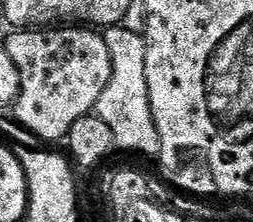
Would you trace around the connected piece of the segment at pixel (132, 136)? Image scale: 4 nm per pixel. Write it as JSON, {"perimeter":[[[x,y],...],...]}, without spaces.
{"perimeter":[[[121,25],[106,28],[102,36],[105,45],[109,45],[109,55],[113,57],[113,73],[109,77],[109,85],[105,85],[105,93],[101,93],[101,101],[97,101],[95,111],[99,119],[109,125],[118,150],[158,156],[161,151],[159,134],[149,105],[149,85],[145,77],[147,40],[143,35],[129,33],[129,29]]]}

